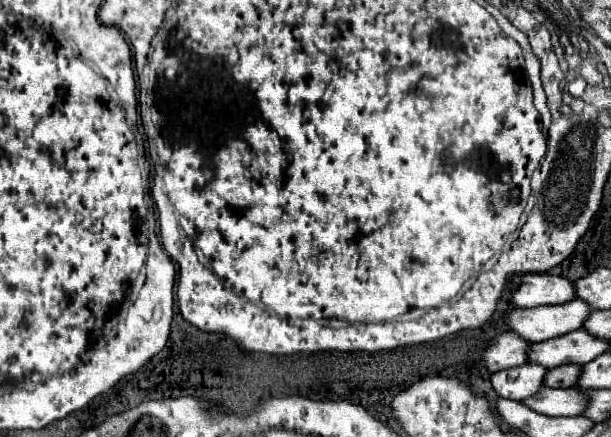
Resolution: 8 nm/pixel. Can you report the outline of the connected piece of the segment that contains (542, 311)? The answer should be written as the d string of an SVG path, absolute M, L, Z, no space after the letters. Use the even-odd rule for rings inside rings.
M576 298L574 302L558 306L538 306L524 310L514 308L506 316L506 324L512 332L536 344L584 328L584 322L590 314L590 306Z

